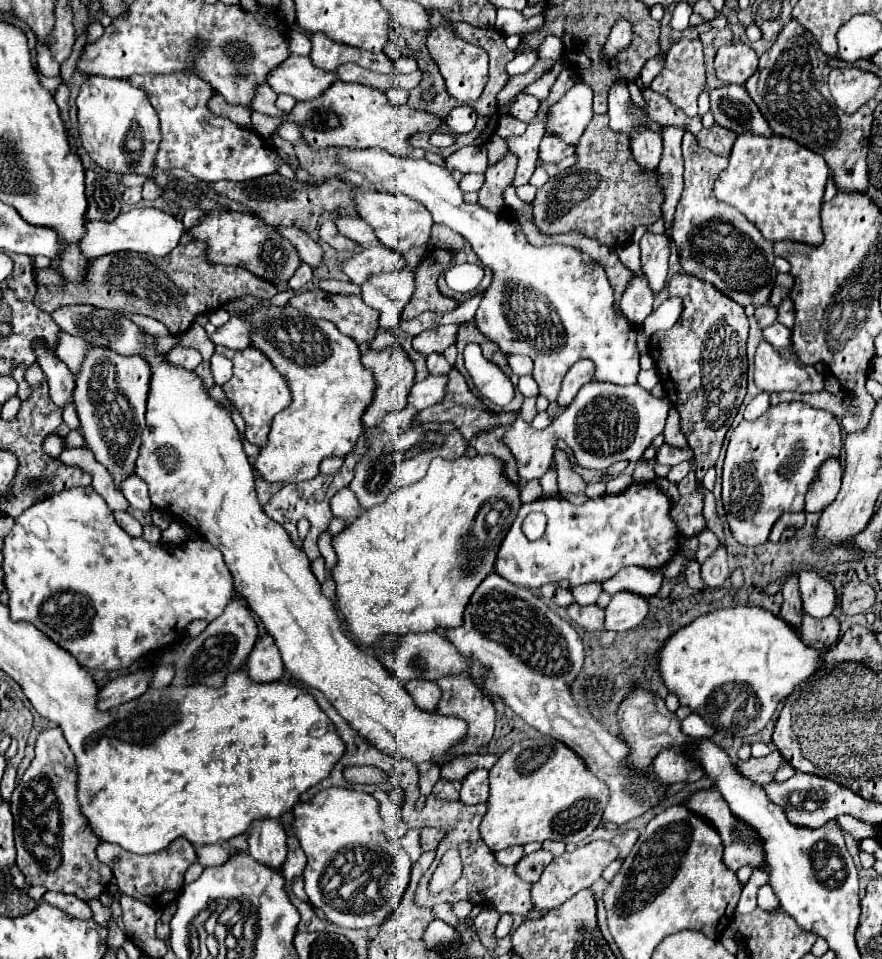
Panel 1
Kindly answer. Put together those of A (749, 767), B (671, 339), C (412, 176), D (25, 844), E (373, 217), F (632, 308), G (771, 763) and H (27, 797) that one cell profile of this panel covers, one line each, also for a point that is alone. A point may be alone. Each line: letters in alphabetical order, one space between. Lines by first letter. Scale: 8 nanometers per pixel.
A G
B
C
D H
E
F

